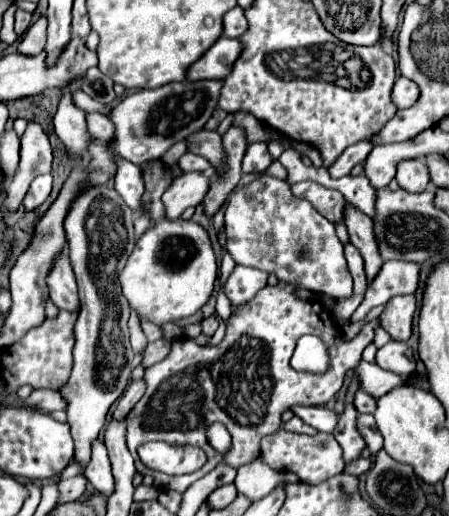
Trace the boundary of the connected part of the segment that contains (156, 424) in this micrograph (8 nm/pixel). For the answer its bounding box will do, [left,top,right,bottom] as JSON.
[127,282,379,492]

